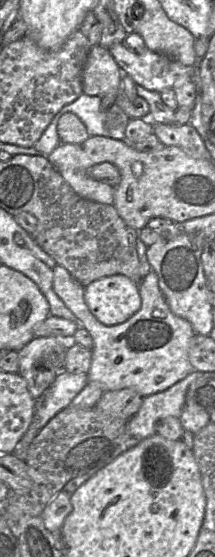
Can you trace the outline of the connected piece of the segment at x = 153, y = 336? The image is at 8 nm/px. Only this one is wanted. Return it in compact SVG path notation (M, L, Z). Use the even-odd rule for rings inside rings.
M64 267L53 268L53 289L64 304L77 317L80 327L85 328L93 339L92 362L87 377L90 383L101 387L105 392L130 388L146 397L162 392L194 372L189 361L189 345L195 332L191 324L172 313L162 294L157 274L152 270L139 285L141 308L126 322L106 326L90 312L84 300L84 286L80 284Z

